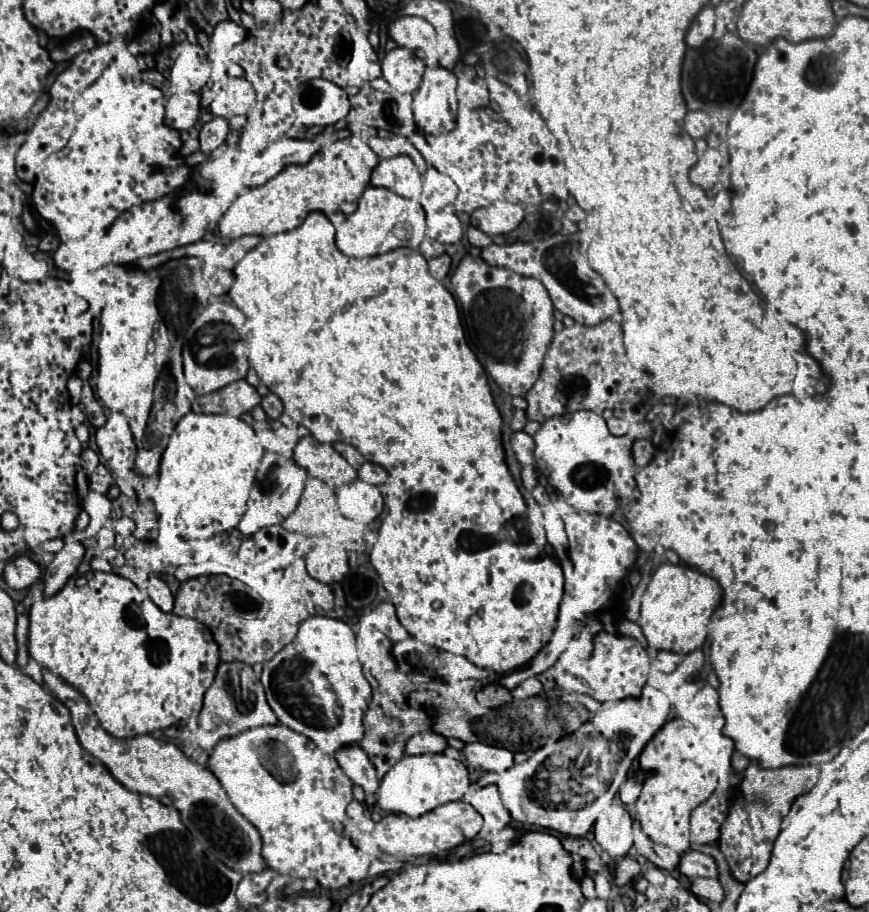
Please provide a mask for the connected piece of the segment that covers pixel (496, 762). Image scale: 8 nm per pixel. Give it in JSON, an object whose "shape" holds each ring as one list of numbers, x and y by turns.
{"shape":[[468,743,464,747,466,761,470,767,480,769,480,771,504,771,512,765,512,753,506,751,504,747,494,747,494,745,484,745,484,743]]}

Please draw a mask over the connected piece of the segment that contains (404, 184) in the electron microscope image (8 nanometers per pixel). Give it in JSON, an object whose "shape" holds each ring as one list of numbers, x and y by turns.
{"shape":[[396,155,382,159,372,171,374,187,386,187,404,199,418,199,422,189,422,177,408,155]]}

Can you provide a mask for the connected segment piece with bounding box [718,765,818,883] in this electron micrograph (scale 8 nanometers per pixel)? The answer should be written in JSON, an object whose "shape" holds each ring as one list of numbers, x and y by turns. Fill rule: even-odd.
{"shape":[[788,765,780,769,762,769,762,767,748,767,744,771,742,783,730,801,728,817,720,829,718,847,728,857,730,871,736,881,746,883,758,873,768,867,770,853,774,839,780,833,780,821,790,811,792,803,808,793,818,781,816,767,802,767,802,765]]}

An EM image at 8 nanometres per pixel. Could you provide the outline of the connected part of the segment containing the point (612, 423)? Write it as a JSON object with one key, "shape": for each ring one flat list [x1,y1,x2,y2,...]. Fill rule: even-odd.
{"shape":[[610,417,608,419,608,429,612,435,626,435,628,431,628,423,624,419,618,419,618,417]]}

